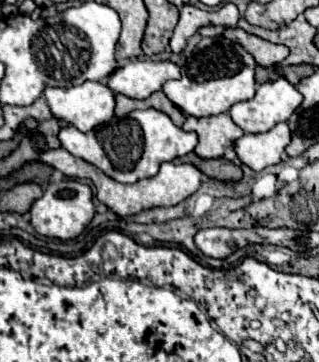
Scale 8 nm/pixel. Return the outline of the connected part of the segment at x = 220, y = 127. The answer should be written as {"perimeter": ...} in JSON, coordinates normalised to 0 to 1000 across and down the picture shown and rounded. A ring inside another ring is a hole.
{"perimeter":[[[715,312],[658,323],[589,323],[571,356],[621,367],[621,401],[608,423],[639,439],[696,434],[702,412],[721,406],[734,384],[765,373],[765,362],[727,334]]]}

